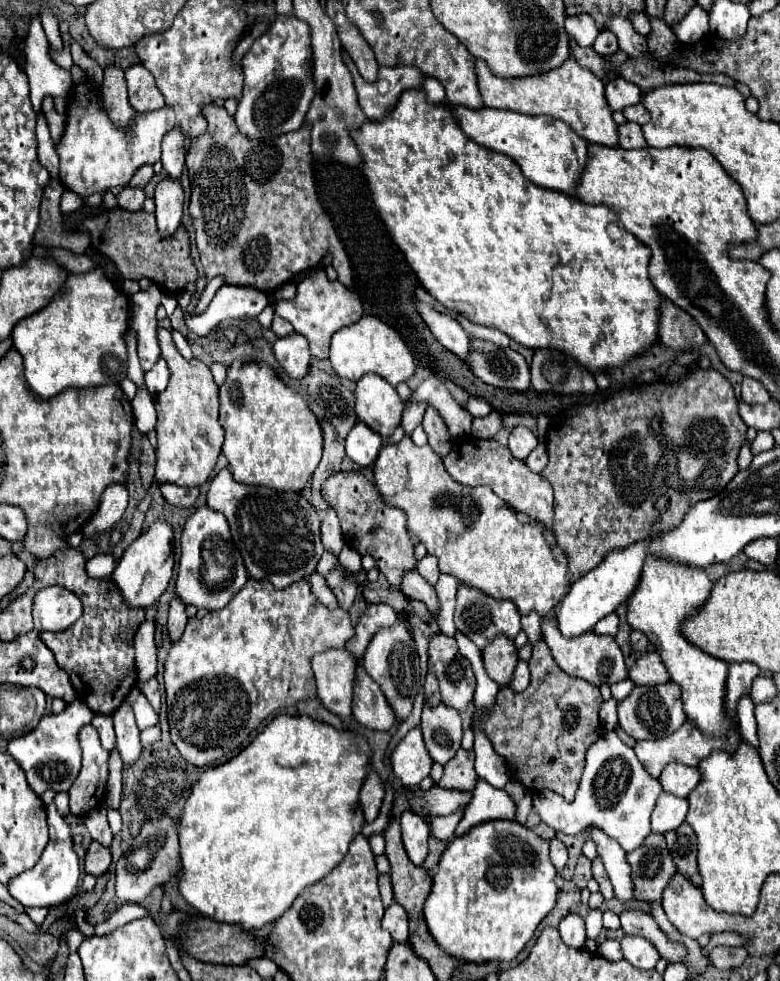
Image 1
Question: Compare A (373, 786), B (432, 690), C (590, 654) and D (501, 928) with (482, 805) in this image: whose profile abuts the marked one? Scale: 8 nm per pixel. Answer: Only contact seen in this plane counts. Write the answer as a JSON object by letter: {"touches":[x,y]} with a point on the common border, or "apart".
{"A":"apart","B":"apart","C":"apart","D":{"touches":[481,823]}}

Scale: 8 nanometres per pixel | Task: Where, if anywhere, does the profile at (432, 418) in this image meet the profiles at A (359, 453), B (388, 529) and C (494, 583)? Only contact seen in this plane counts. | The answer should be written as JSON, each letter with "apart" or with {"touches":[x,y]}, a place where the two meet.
{"A":"apart","B":"apart","C":{"touches":[434,451]}}

